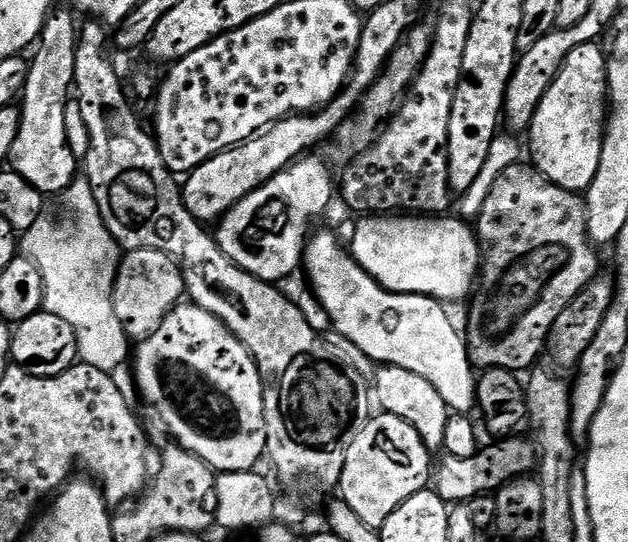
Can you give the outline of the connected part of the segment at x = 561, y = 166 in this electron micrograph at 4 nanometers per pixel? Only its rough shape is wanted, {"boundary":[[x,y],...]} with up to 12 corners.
{"boundary":[[574,48],[530,127],[531,165],[587,191],[602,160],[605,51]]}

